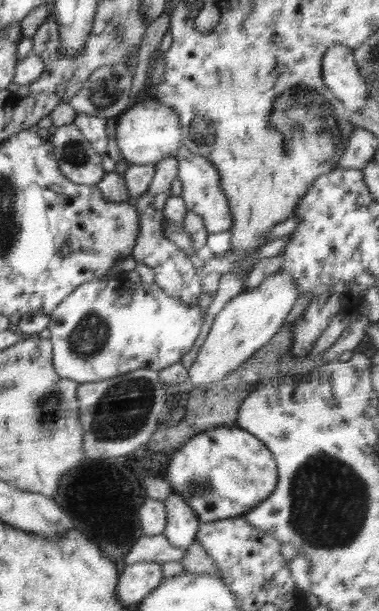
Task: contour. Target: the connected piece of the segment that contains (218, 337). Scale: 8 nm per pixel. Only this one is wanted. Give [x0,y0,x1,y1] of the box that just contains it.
[187,269,299,386]

